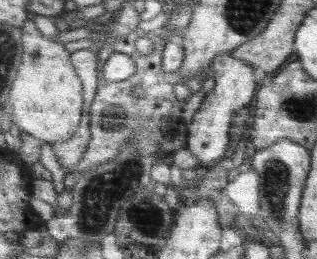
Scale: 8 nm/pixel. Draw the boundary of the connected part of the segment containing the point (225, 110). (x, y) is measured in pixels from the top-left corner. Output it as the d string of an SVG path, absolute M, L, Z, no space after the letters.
M223 52L215 56L209 68L210 74L214 76L215 88L209 93L203 93L202 104L197 110L194 119L191 120L189 129L190 150L197 157L198 165L213 166L227 156L229 148L229 130L232 118L236 112L249 107L257 82L255 82L255 68L251 68L245 60L233 58L230 54Z

